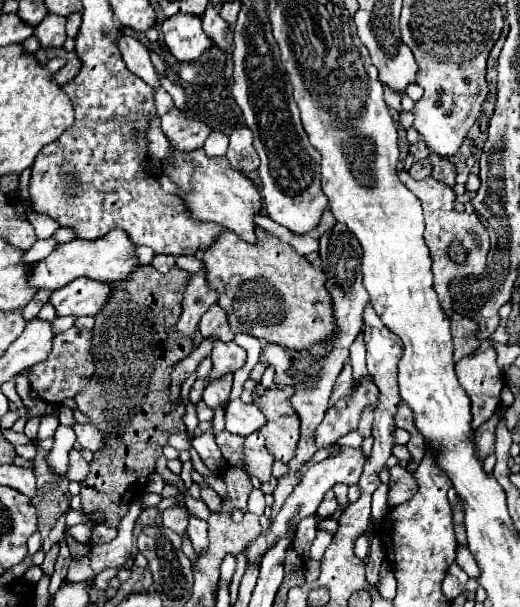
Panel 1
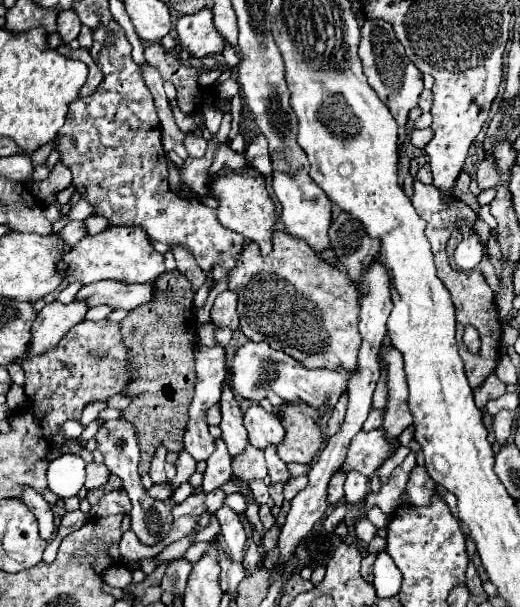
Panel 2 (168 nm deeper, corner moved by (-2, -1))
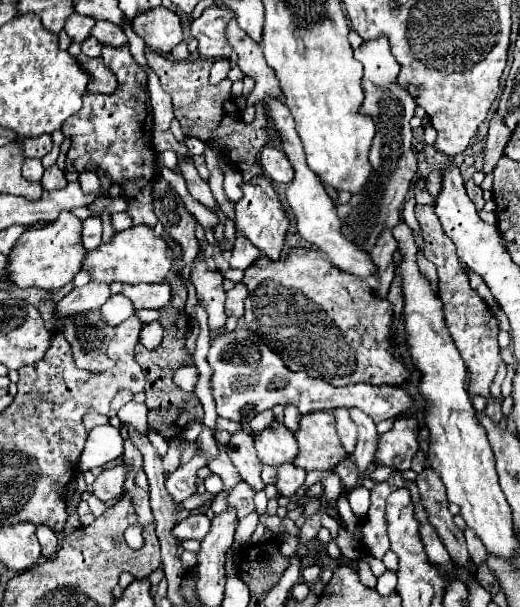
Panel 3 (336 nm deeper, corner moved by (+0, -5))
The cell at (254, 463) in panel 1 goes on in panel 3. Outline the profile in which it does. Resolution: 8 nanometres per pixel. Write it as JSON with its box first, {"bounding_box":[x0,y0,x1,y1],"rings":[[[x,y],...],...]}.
{"bounding_box":[276,463,304,497],"rings":[[[284,463],[278,467],[276,487],[284,497],[292,497],[304,485],[304,469],[294,467],[292,463]]]}

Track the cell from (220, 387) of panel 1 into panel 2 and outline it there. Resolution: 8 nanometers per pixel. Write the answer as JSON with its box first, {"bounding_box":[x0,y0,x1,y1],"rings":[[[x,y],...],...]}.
{"bounding_box":[220,387,250,457],"rings":[[[228,387],[222,393],[220,407],[222,407],[222,423],[220,423],[222,441],[226,443],[230,457],[242,455],[244,449],[246,449],[246,445],[250,443],[248,441],[248,431],[244,429],[242,411],[238,407],[238,401],[234,399],[232,391],[228,391]]]}

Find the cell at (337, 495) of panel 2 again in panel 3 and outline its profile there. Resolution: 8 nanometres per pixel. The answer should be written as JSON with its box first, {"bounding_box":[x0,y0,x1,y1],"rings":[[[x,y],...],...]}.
{"bounding_box":[334,457,358,489],"rings":[[[348,457],[342,465],[338,465],[334,471],[338,473],[338,477],[340,477],[344,489],[352,489],[352,487],[358,485],[358,471],[356,471],[356,467],[352,465],[350,457]]]}

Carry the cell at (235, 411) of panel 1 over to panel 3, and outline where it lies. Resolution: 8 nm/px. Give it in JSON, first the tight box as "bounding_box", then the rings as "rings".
{"bounding_box":[254,421,298,467],"rings":[[[278,421],[270,423],[266,431],[258,431],[258,435],[254,435],[254,445],[258,451],[258,459],[264,465],[272,467],[290,463],[298,453],[298,445],[292,431]]]}

